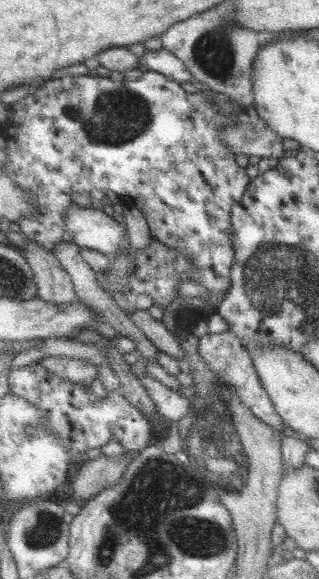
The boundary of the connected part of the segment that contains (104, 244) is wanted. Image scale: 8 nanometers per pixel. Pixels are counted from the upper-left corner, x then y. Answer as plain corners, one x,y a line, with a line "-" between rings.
74,205
65,220
73,235
73,243
112,258
125,244
126,236
124,224
118,224
112,217
104,210

